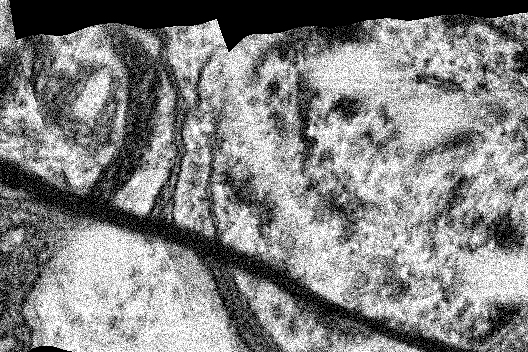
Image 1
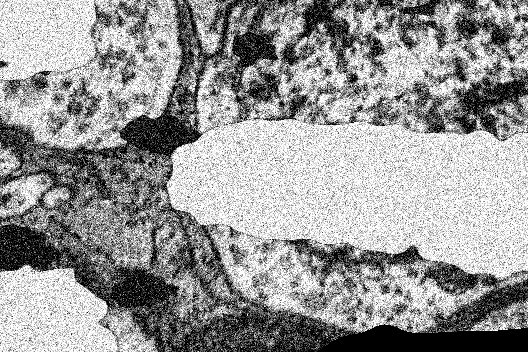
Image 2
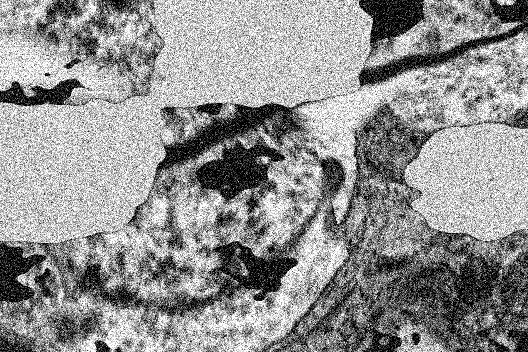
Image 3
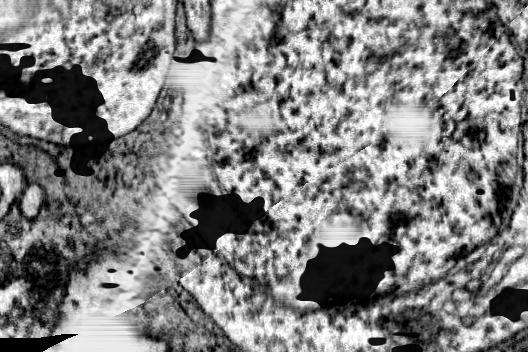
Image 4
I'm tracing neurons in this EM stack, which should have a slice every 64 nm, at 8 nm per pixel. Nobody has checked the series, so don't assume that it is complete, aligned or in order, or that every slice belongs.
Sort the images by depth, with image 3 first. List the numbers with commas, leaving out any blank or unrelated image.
3, 2, 4, 1

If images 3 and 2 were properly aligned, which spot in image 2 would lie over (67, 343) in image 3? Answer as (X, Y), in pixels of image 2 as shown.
(456, 287)

